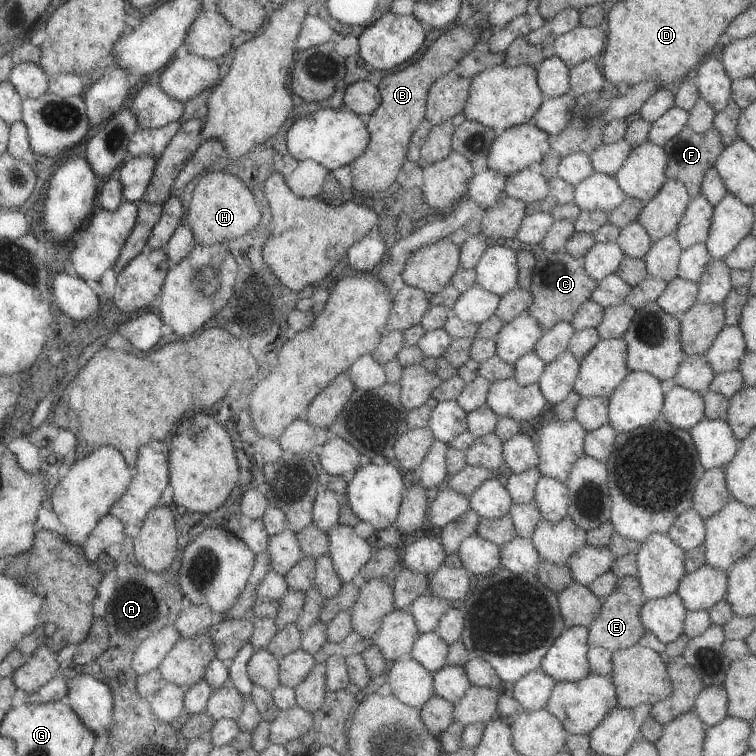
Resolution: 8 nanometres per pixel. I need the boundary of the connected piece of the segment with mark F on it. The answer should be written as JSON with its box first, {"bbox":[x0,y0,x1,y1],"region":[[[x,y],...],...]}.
{"bbox":[662,126,723,197],"region":[[[686,126],[681,128],[673,138],[667,140],[662,146],[666,156],[666,167],[664,170],[666,178],[683,183],[690,197],[697,196],[703,175],[713,166],[714,160],[723,147],[719,132],[713,128],[707,129],[702,133],[693,132]]]}

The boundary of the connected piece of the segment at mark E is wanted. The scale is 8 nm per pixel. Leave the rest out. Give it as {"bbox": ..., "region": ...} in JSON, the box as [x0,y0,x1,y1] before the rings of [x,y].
{"bbox":[586,577,646,652],"region":[[[623,577],[616,580],[611,594],[600,599],[599,614],[587,627],[586,644],[588,647],[603,647],[613,652],[617,649],[629,648],[637,643],[645,632],[639,620],[639,608],[645,604],[646,598],[641,592],[637,577]]]}

